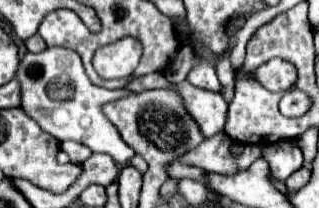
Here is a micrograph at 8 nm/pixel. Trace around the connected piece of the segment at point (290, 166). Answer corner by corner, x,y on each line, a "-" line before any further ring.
284,144
282,148
276,146
264,146
262,156
268,160
270,170
276,180
286,180
290,174
294,174
298,168
302,168
302,152
296,144

